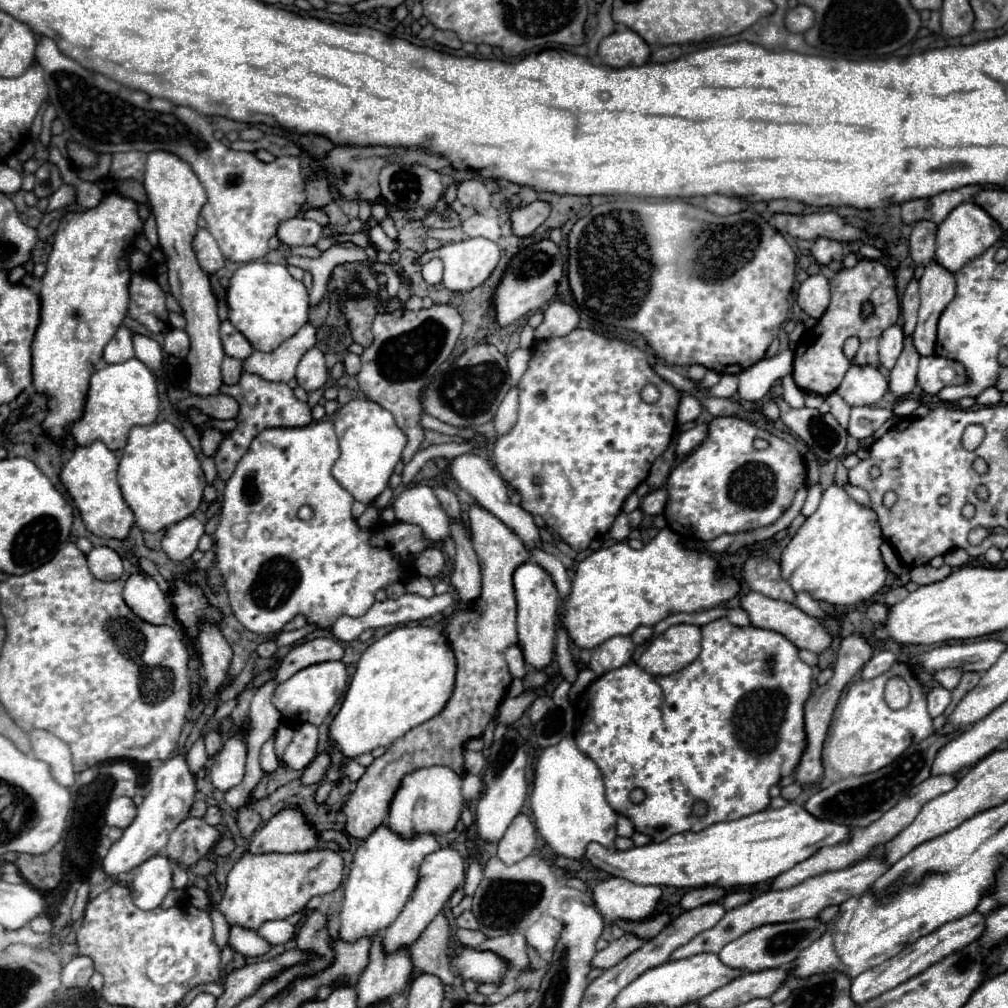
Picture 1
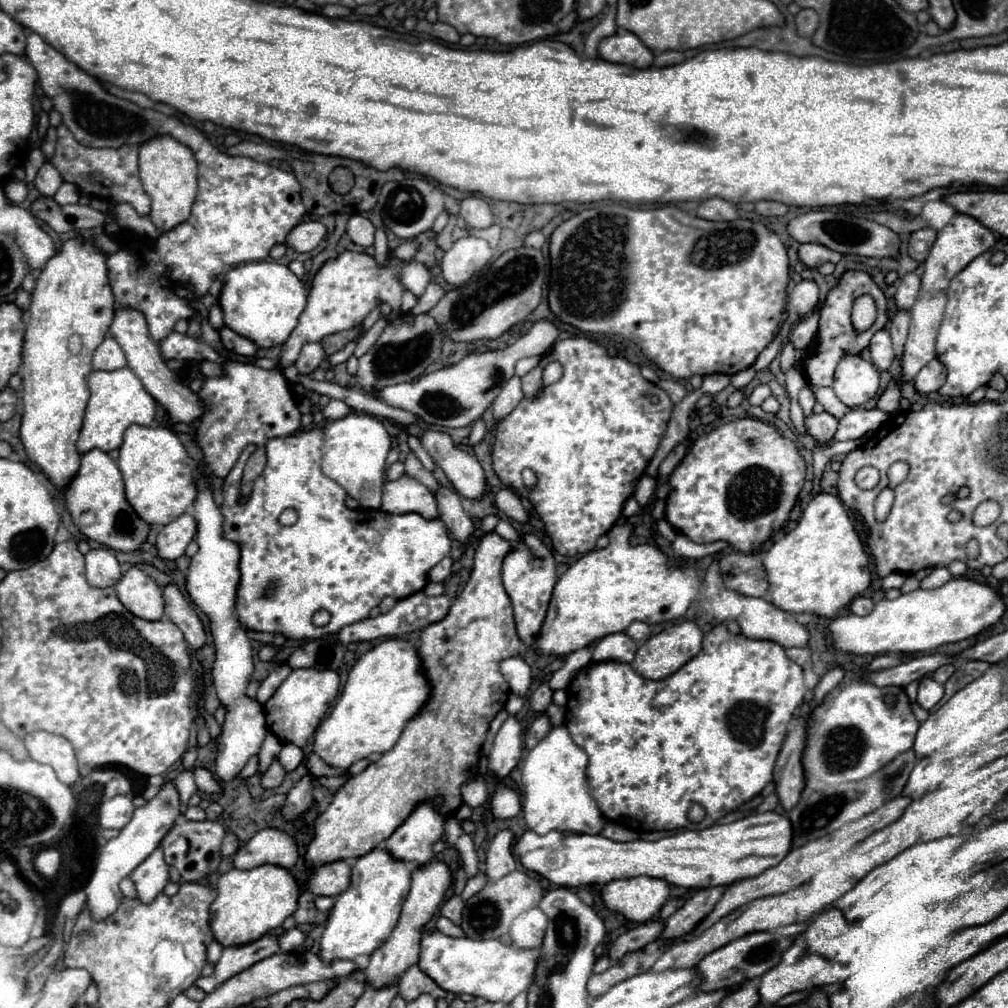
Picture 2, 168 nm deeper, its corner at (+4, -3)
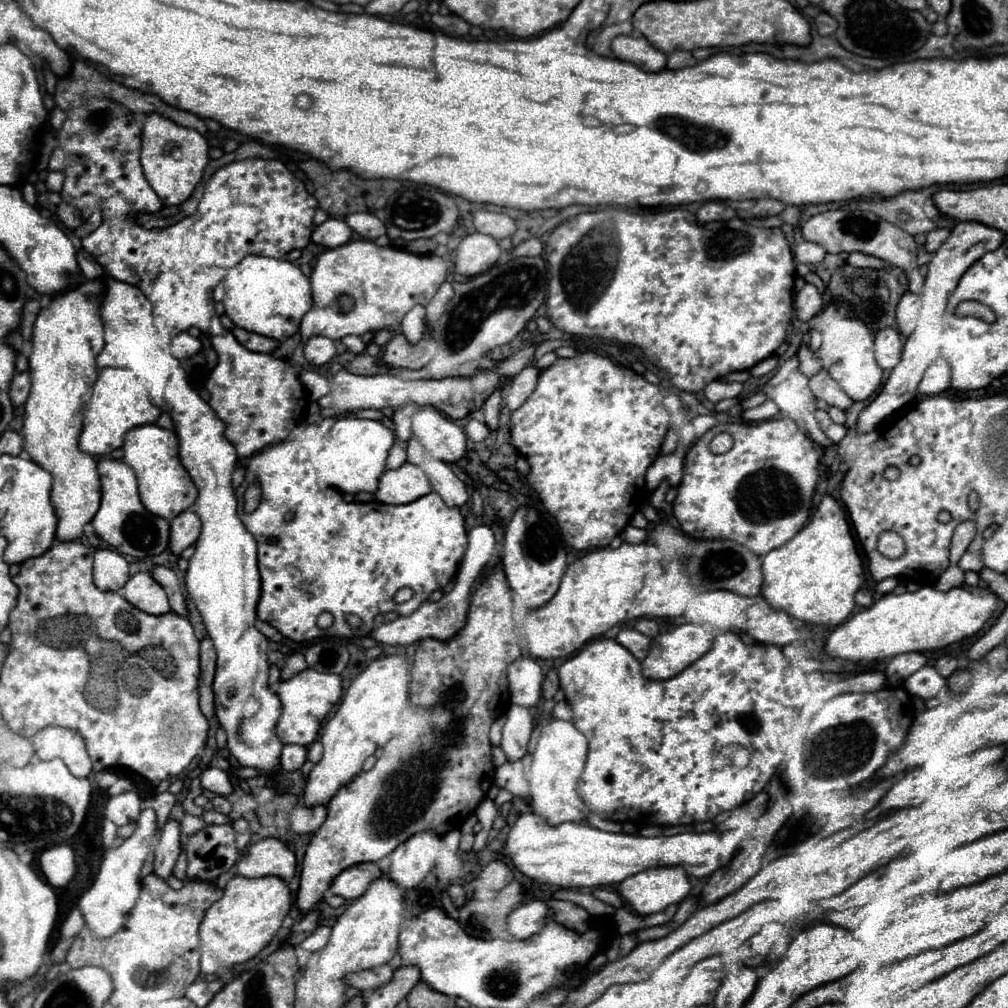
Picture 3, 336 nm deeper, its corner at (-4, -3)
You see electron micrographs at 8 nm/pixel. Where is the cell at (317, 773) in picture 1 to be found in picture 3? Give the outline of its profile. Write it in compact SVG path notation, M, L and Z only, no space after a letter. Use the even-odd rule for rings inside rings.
M297 803L295 809L291 811L291 829L299 835L313 833L313 831L319 829L319 825L325 821L325 817L327 817L325 805L307 807L303 803Z

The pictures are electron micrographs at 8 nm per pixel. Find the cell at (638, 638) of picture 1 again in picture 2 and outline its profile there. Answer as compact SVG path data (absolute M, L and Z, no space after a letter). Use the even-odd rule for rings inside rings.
M635 621L635 623L631 623L629 625L629 629L625 631L629 637L633 637L635 641L645 641L645 639L649 639L651 637L651 627L647 625L647 623L643 623L643 621Z

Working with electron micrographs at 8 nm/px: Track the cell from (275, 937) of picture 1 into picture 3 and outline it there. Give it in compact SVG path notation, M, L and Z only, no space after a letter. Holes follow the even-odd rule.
M317 927L317 929L301 943L301 947L307 949L307 951L319 951L319 949L327 943L329 935L331 935L331 929L329 929L329 927Z

